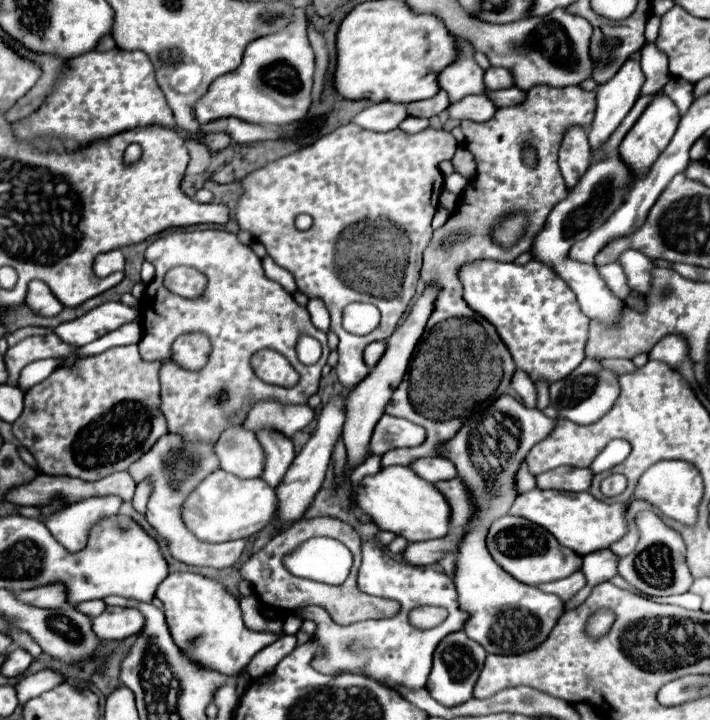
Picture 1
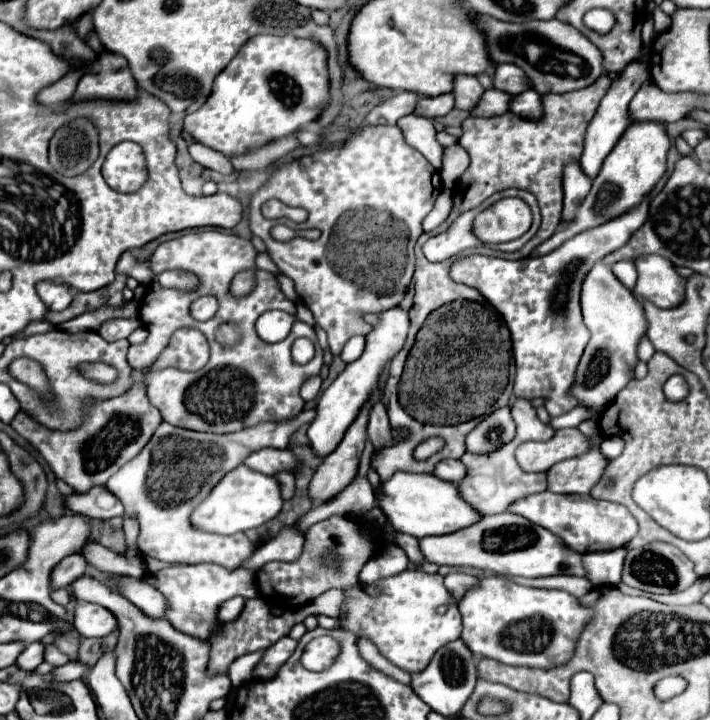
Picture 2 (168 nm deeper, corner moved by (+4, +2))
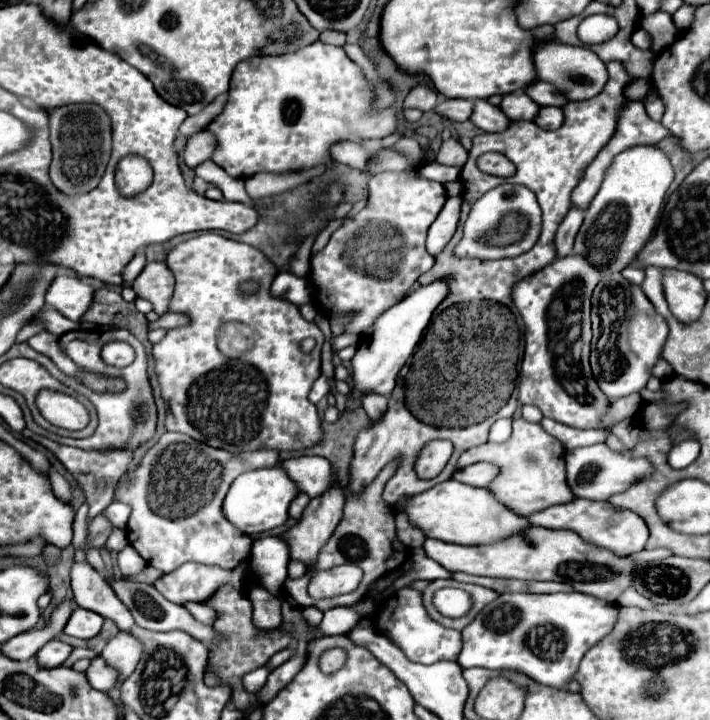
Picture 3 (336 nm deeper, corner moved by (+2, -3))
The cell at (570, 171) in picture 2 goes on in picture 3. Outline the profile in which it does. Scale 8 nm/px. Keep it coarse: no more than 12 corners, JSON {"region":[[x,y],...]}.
{"region":[[572,205],[556,231],[558,257],[572,253],[584,209]]}

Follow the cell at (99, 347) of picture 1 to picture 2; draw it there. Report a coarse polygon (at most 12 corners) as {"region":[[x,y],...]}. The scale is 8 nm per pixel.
{"region":[[110,318],[98,332],[114,342],[140,328],[140,318]]}

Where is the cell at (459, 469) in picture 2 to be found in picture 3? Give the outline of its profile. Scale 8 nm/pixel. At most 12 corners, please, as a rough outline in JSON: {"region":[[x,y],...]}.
{"region":[[474,463],[454,471],[456,481],[486,487],[498,473],[490,463]]}

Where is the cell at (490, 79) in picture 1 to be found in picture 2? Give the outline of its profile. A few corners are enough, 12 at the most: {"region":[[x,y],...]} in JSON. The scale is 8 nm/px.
{"region":[[498,64],[494,88],[516,96],[532,88],[518,66]]}

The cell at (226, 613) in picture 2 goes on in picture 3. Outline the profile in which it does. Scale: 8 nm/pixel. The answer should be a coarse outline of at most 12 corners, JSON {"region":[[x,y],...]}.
{"region":[[204,603],[184,607],[204,625],[214,625],[218,613]]}

